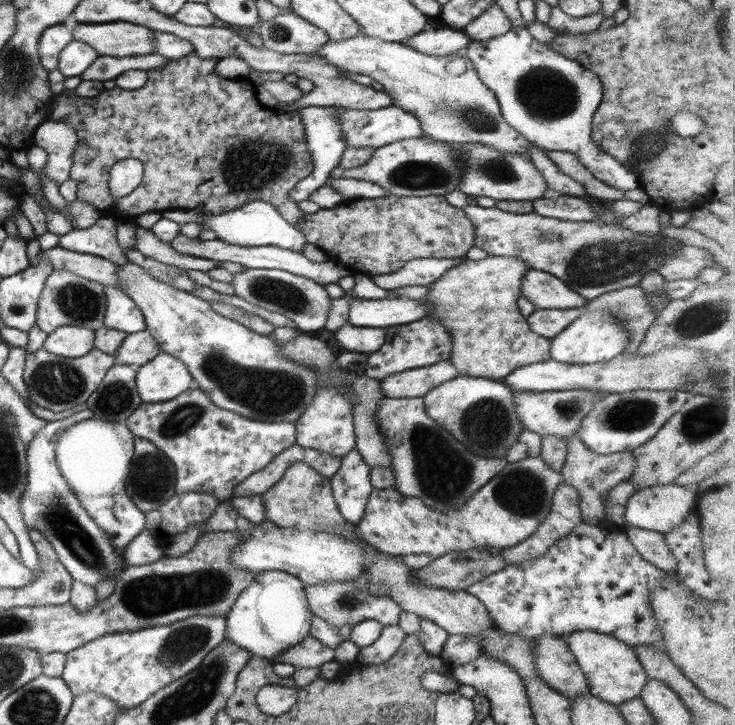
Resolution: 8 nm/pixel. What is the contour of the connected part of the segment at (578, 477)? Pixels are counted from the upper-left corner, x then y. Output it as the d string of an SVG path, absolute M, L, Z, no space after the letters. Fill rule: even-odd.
M576 434L567 437L566 457L560 475L562 481L567 485L571 485L575 489L575 493L577 493L581 522L596 525L601 518L605 517L604 506L600 504L601 493L609 491L613 486L619 484L621 480L627 481L627 478L633 472L633 468L635 468L635 457L630 452L597 455L582 443Z

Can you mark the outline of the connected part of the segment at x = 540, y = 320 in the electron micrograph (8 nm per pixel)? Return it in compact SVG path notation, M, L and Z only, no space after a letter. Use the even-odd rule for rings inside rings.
M581 307L579 309L573 308L568 310L536 309L526 318L526 322L534 334L551 340L555 336L558 336L559 332L583 312L584 309Z

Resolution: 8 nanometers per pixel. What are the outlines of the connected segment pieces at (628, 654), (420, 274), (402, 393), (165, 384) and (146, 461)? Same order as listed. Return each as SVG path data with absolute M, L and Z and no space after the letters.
M581 631L563 635L561 639L567 643L567 648L573 653L590 693L609 704L617 705L638 697L649 679L643 666L639 664L634 649L615 640L613 636L595 631Z
M412 258L390 274L368 276L383 291L393 291L411 286L430 286L435 283L449 268L461 263L461 258Z
M447 360L425 368L403 370L380 380L381 394L392 399L422 397L435 385L451 380L457 375L457 369Z
M161 351L137 368L135 384L141 403L165 402L194 387L185 365Z
M134 437L134 453L125 480L125 493L135 506L144 513L159 508L159 505L175 495L175 481L176 472L173 463L155 445L143 438Z

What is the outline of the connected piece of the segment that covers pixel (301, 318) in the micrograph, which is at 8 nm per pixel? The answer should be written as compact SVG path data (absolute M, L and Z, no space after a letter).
M243 268L243 271L233 276L233 281L230 283L233 286L233 295L247 303L259 306L269 312L279 312L279 315L291 320L297 329L305 332L323 328L325 325L331 299L319 284L277 269Z

